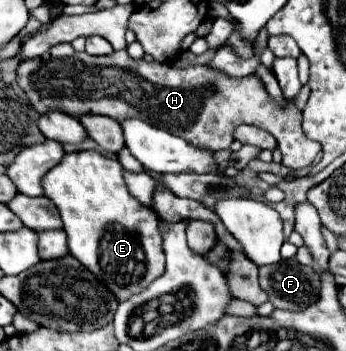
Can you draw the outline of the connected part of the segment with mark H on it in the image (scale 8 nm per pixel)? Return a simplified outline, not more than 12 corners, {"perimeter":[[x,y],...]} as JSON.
{"perimeter":[[71,43],[21,61],[41,115],[135,117],[211,151],[235,127],[311,165],[295,101],[255,73],[93,57]]}

